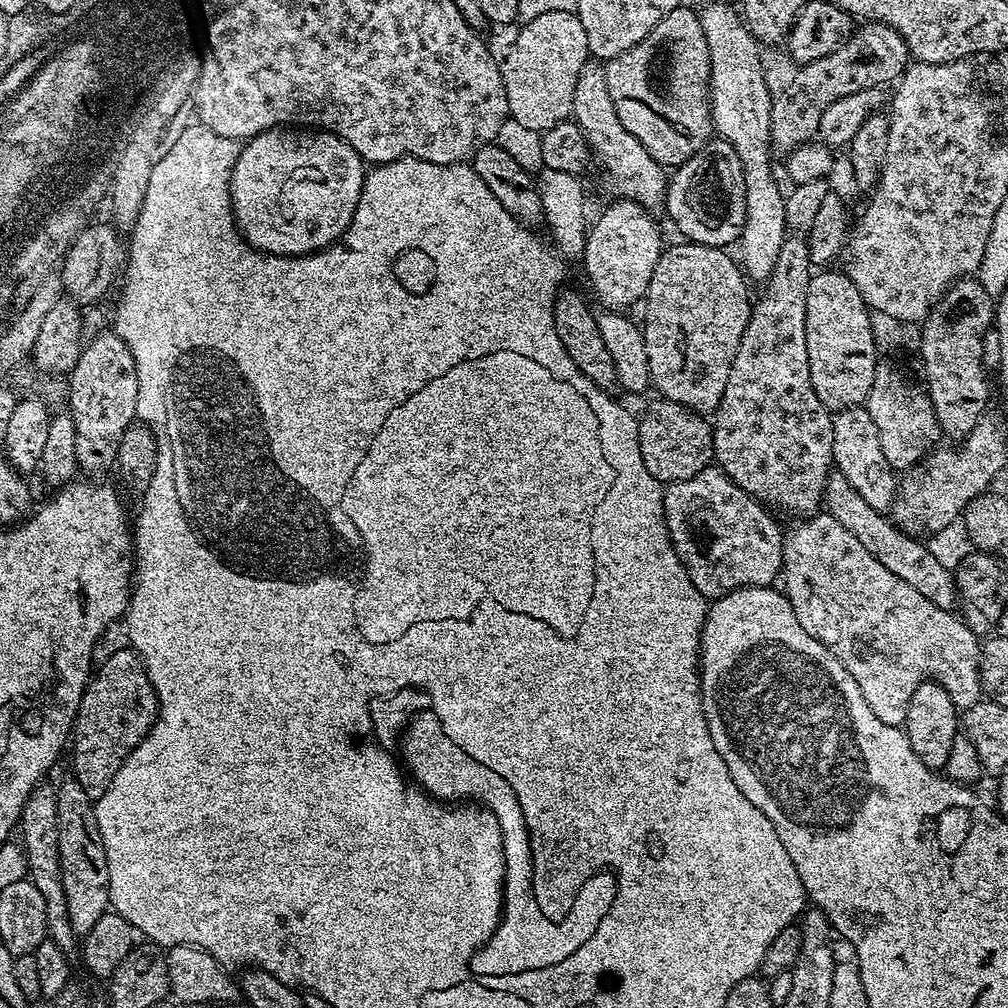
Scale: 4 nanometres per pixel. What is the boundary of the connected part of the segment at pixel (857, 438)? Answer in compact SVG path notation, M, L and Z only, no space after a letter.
M844 408L832 418L834 430L834 446L832 447L832 463L835 471L842 473L850 486L862 496L867 505L880 513L887 513L896 500L898 473L886 462L879 445L878 430L870 419L870 414L863 408Z

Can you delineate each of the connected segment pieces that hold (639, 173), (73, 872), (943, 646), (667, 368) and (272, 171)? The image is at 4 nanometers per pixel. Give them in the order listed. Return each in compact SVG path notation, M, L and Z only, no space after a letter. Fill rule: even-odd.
M590 58L578 74L578 86L574 86L574 106L571 119L580 128L593 161L600 163L604 176L617 197L633 200L643 208L656 210L665 203L665 169L644 149L642 142L622 126L618 110L610 99L610 86L606 86L606 70L601 61Z
M67 778L56 788L58 802L58 854L62 866L62 890L66 890L66 911L70 913L70 926L74 926L77 937L82 938L102 918L102 914L109 911L110 905L110 874L106 862L106 846L102 846L102 834L98 830L96 805L88 797L86 790L78 786L74 778Z
M813 514L797 528L787 529L784 538L784 566L782 591L806 634L822 646L826 646L846 666L846 670L858 682L870 710L887 724L903 725L910 698L914 690L926 680L941 684L963 710L974 706L982 698L980 687L981 641L955 611L934 606L914 586L902 582L902 578L886 570L854 538L850 531L827 514Z
M689 242L679 243L669 248L667 245L661 251L642 304L649 378L651 387L657 388L663 399L686 406L691 412L712 414L720 405L722 390L726 390L726 378L730 378L730 366L734 362L734 354L738 354L738 342L750 322L754 300L748 297L749 281L734 256L732 261L731 251Z
M300 126L267 128L265 132L253 136L241 147L238 158L232 167L230 194L232 195L232 213L236 219L236 226L251 248L257 248L259 252L269 252L271 256L308 256L312 252L320 252L324 248L329 248L330 245L337 243L350 226L350 222L354 218L354 210L360 201L365 175L366 161L345 140L338 138L333 132L305 130Z

